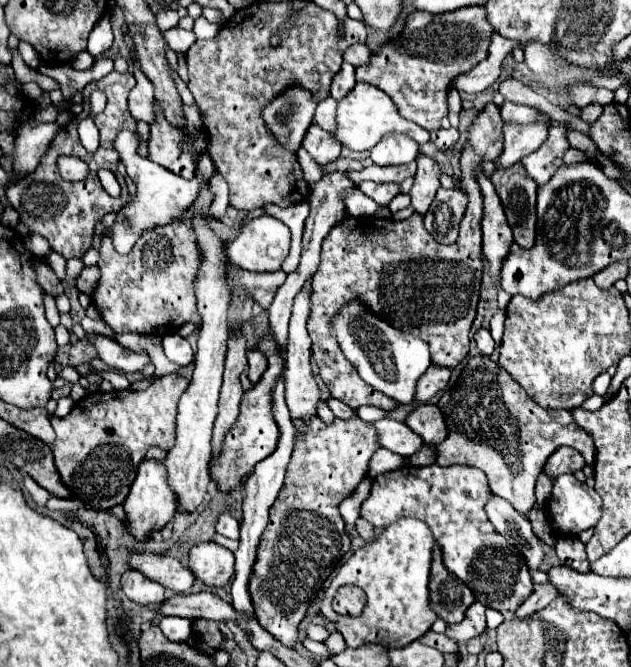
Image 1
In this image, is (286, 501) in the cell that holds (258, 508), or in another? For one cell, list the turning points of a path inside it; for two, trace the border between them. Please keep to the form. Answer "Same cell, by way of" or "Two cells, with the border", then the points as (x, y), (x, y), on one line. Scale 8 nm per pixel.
Two cells, with the border (254, 563), (259, 540), (267, 524), (269, 524), (269, 512), (283, 487), (287, 466), (289, 465), (294, 448)

